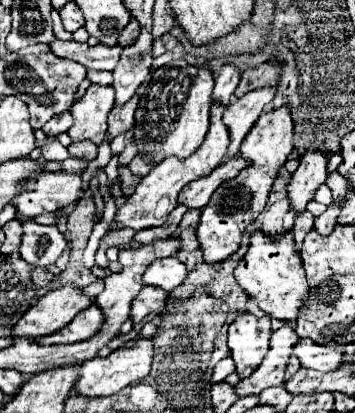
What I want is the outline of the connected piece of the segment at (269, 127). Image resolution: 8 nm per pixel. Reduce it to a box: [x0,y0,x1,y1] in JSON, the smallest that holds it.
[196,107,294,265]

